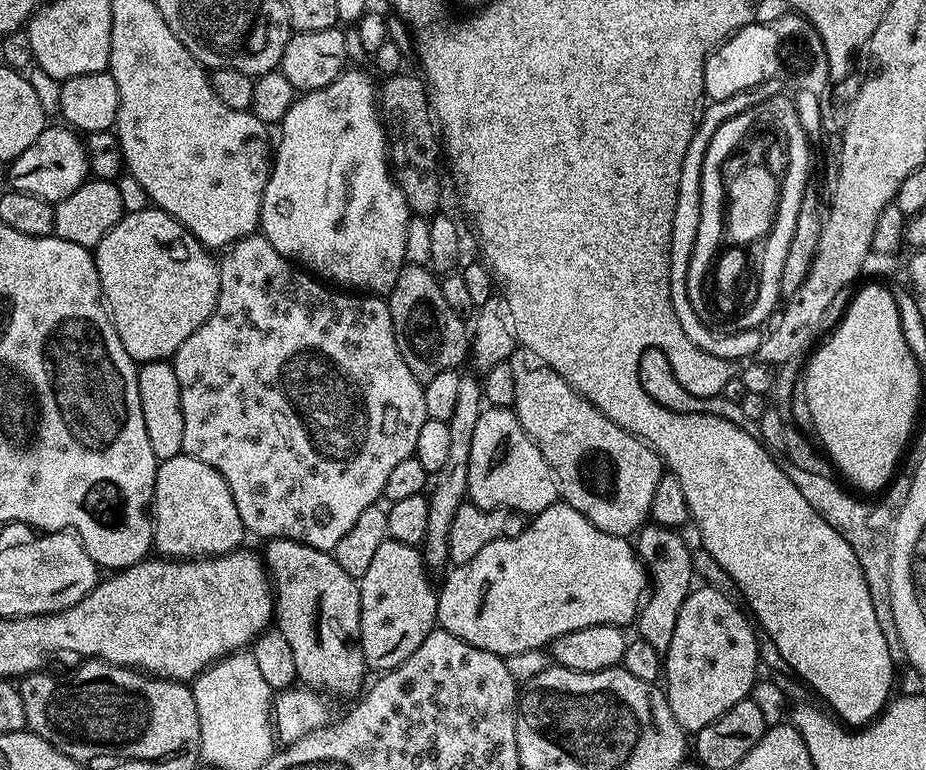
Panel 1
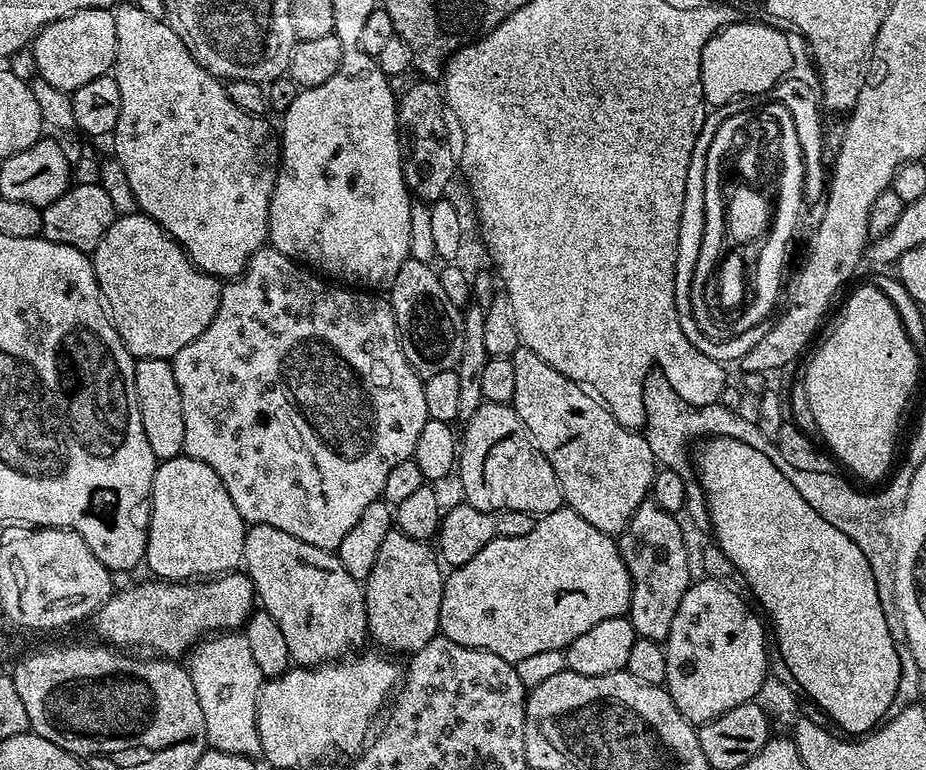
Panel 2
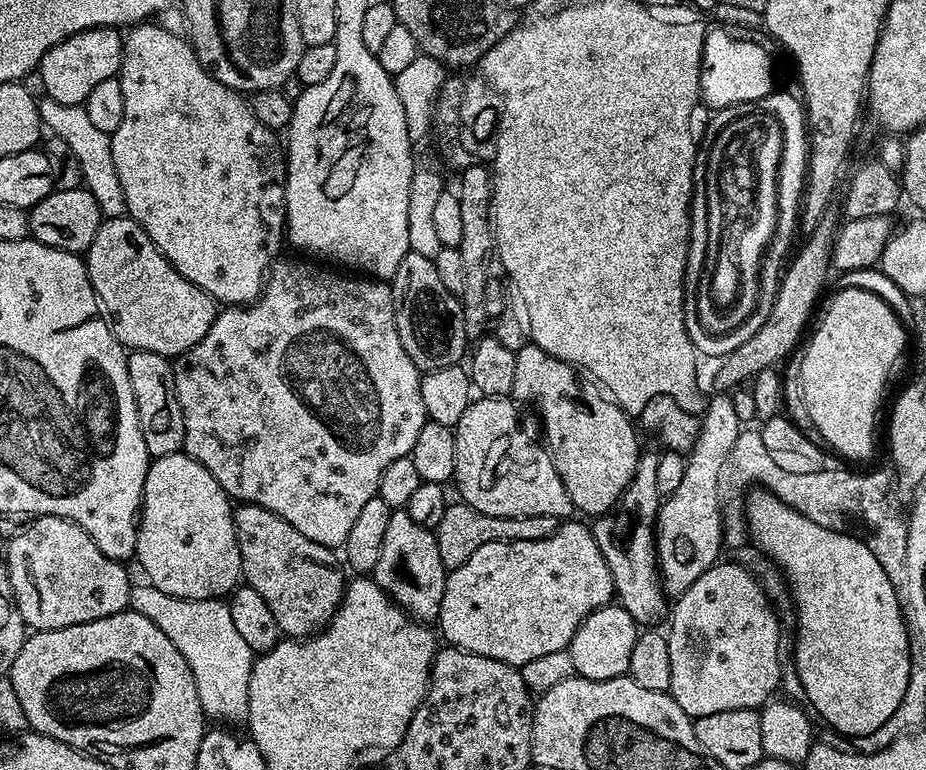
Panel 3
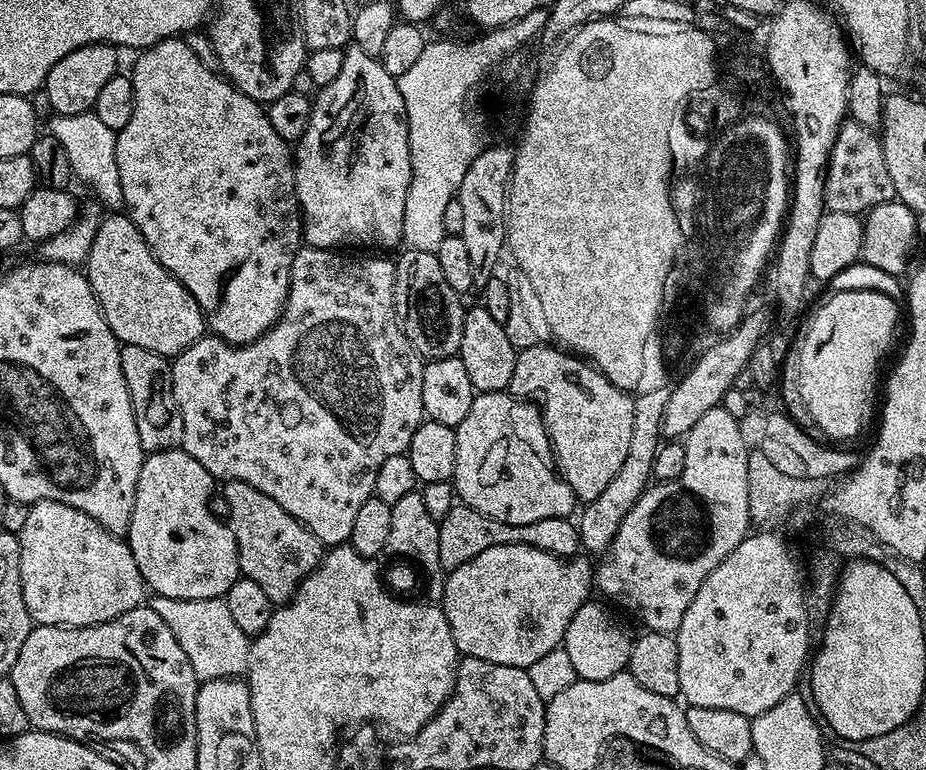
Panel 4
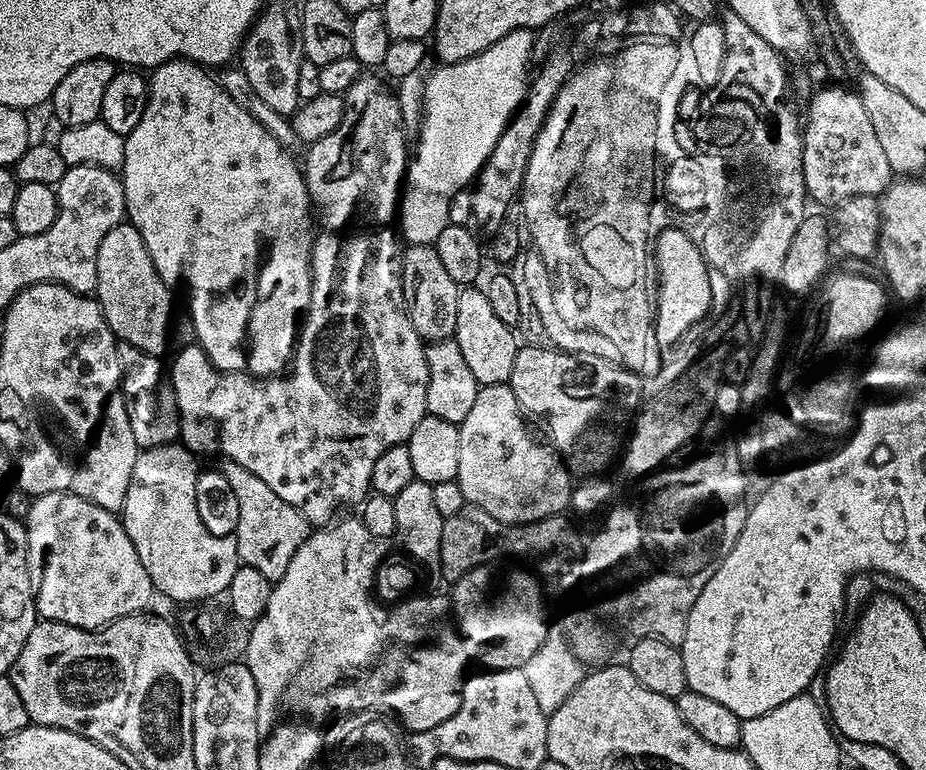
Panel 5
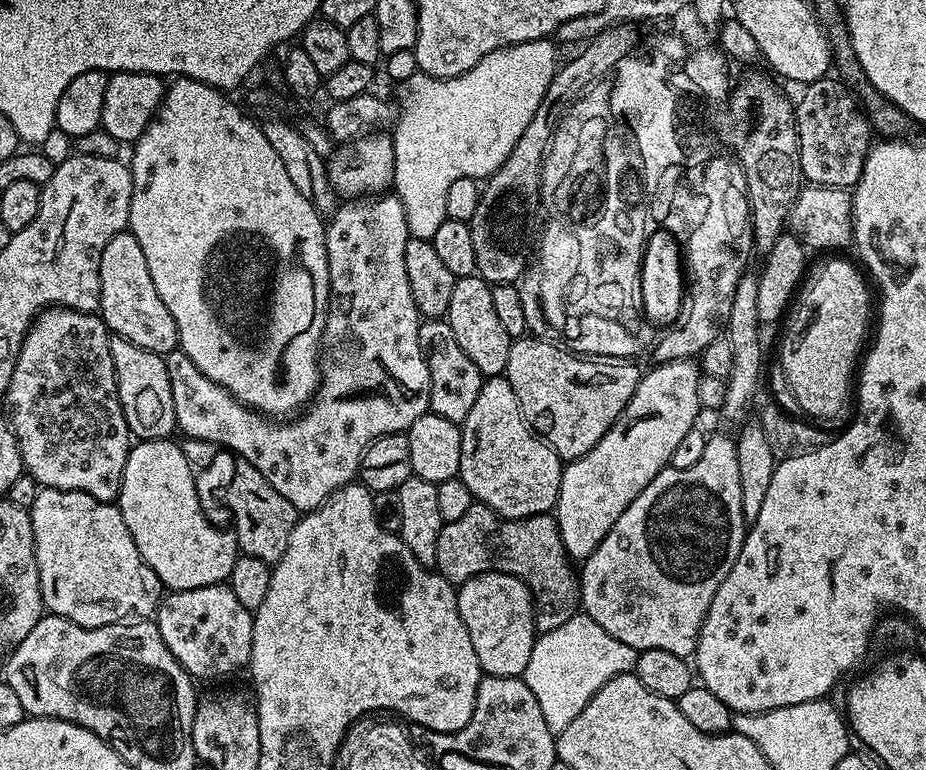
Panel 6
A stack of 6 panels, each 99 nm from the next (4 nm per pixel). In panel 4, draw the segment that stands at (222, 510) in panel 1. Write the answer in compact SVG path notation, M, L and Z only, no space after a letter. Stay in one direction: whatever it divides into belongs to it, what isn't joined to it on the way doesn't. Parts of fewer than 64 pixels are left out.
M180 448L145 455L142 470L138 474L126 543L134 554L141 578L155 595L179 600L223 598L227 596L230 586L241 579L238 546L231 527L212 513L212 484L214 477L206 470L206 466Z

